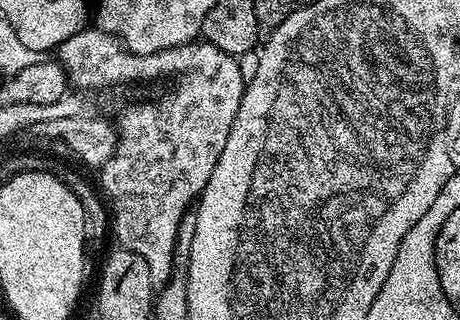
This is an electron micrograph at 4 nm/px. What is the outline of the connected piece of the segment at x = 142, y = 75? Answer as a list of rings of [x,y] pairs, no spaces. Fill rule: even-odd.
[[[84,29],[78,31],[73,37],[69,37],[64,43],[59,44],[57,48],[57,62],[63,66],[63,70],[67,72],[70,82],[74,84],[80,92],[92,93],[91,91],[99,91],[102,87],[119,87],[122,83],[147,83],[150,79],[167,79],[170,75],[179,75],[179,84],[175,87],[175,92],[168,99],[159,99],[156,103],[139,103],[136,107],[127,107],[119,115],[119,123],[117,121],[118,143],[116,145],[115,154],[109,157],[102,167],[98,168],[99,183],[103,186],[103,191],[107,194],[107,199],[111,202],[111,215],[115,218],[115,243],[118,246],[129,249],[133,253],[137,253],[137,257],[145,260],[145,265],[149,265],[149,277],[151,284],[157,289],[161,289],[176,274],[175,266],[175,246],[177,245],[177,237],[181,229],[181,221],[192,210],[193,204],[203,194],[205,185],[209,181],[209,177],[213,173],[213,169],[217,165],[217,161],[221,155],[221,149],[225,149],[225,141],[229,137],[229,129],[233,129],[233,121],[237,117],[237,109],[241,105],[241,97],[245,86],[245,75],[243,79],[243,71],[239,68],[240,60],[234,55],[225,53],[221,49],[217,49],[214,44],[206,41],[192,41],[182,43],[176,47],[169,49],[161,49],[157,53],[149,53],[148,55],[138,55],[132,51],[128,51],[122,42],[116,36],[111,35],[108,31],[100,31],[98,29]]]

